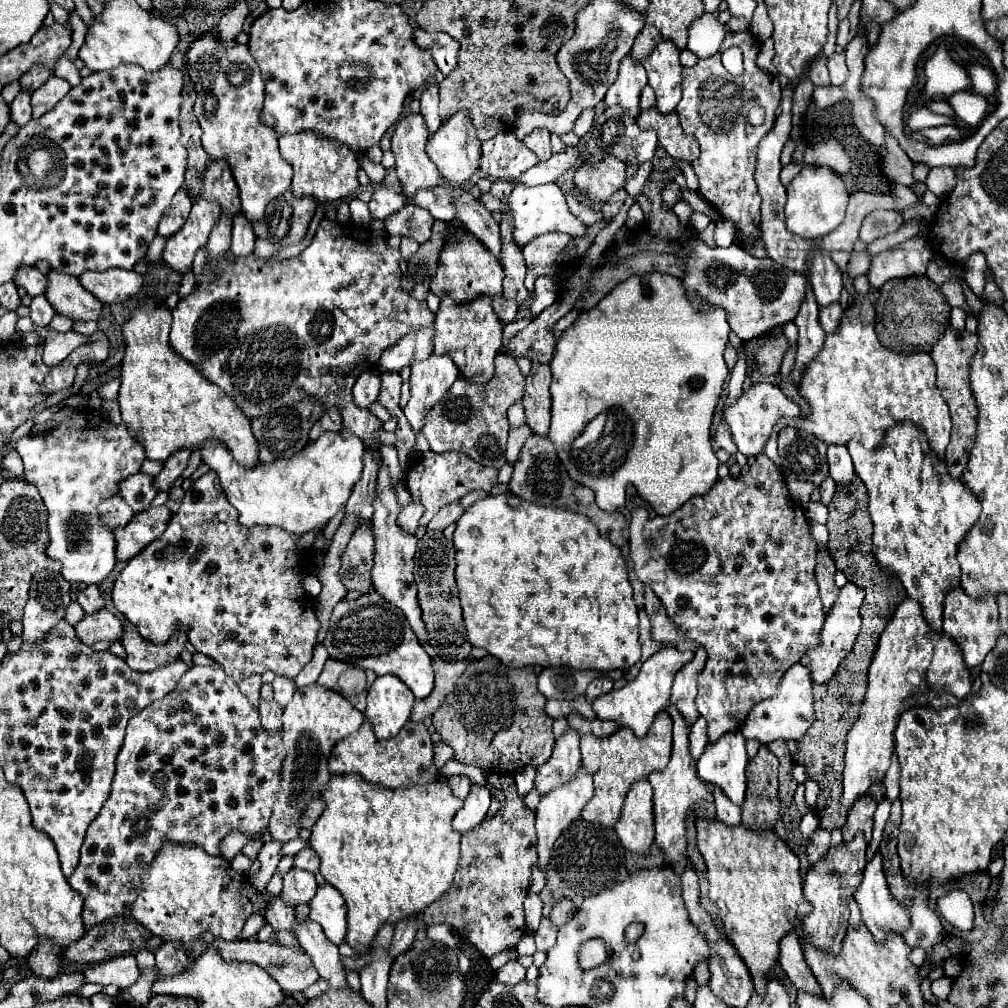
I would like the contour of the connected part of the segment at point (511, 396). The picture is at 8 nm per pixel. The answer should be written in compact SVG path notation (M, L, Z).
M499 351L495 357L495 375L489 383L477 385L467 381L463 387L461 381L455 381L449 393L445 393L445 397L425 415L425 427L421 431L427 437L431 451L461 451L479 465L501 469L505 463L505 443L509 431L507 409L523 397L523 387L525 377L521 375L515 359L503 351Z

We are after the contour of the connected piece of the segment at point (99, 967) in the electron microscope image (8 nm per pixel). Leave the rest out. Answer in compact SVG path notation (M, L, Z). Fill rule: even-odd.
M123 955L123 957L115 957L111 961L87 965L87 967L81 969L81 975L85 977L85 983L115 985L119 989L127 989L129 985L135 983L139 971L137 971L135 957Z

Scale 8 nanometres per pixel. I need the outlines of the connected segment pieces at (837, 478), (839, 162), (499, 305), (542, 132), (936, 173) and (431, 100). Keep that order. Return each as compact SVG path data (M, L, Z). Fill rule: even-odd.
M831 445L827 449L827 459L829 459L829 475L833 477L835 483L849 485L851 479L855 477L855 469L851 463L851 455L845 445Z
M829 141L829 143L819 143L813 147L807 147L805 151L805 159L803 165L827 165L837 173L847 173L851 167L849 157L845 155L843 147L837 141Z
M503 295L493 297L493 309L495 309L495 313L499 315L499 319L501 319L503 323L513 321L513 319L515 319L515 313L517 313L517 305L513 305L513 301L505 299Z
M535 129L531 135L523 139L525 147L531 149L539 161L545 161L551 155L551 145L549 145L549 131L547 129Z
M931 169L925 185L927 185L927 189L933 191L937 197L945 197L949 191L953 191L955 171L953 171L953 169Z
M429 83L421 95L421 115L425 117L429 135L437 131L437 127L441 125L441 117L439 117L439 85L437 83Z

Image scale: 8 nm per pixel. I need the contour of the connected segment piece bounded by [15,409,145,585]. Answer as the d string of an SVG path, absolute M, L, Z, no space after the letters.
M91 409L79 413L63 419L51 431L19 439L15 451L23 457L25 481L37 485L49 511L47 555L61 561L61 575L67 581L91 585L103 581L117 561L113 531L101 521L97 505L117 495L125 477L141 471L145 447L125 423L113 425Z

